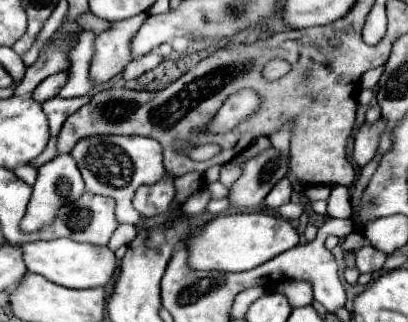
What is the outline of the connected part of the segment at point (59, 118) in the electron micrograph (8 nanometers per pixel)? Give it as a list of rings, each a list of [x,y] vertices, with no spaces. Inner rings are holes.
[[[55,96],[51,98],[49,102],[43,102],[43,110],[45,110],[45,116],[49,120],[49,132],[51,132],[51,138],[53,134],[59,134],[63,122],[67,116],[71,116],[75,110],[79,110],[83,104],[87,104],[91,100],[91,96],[81,96],[81,98],[61,98],[61,96]]]

